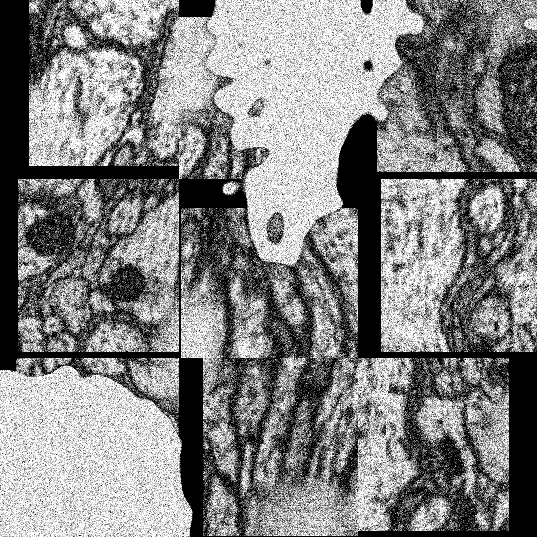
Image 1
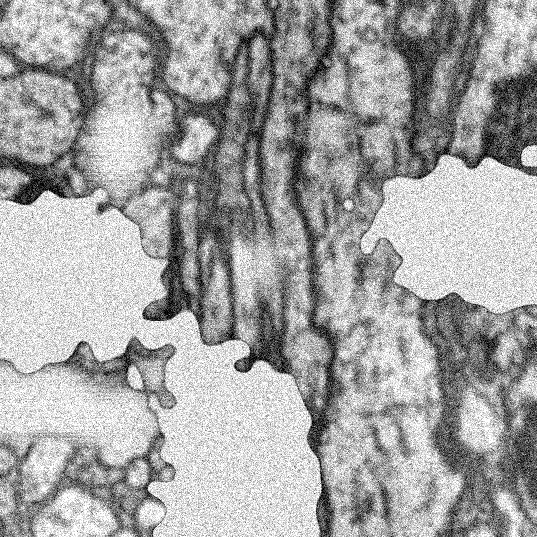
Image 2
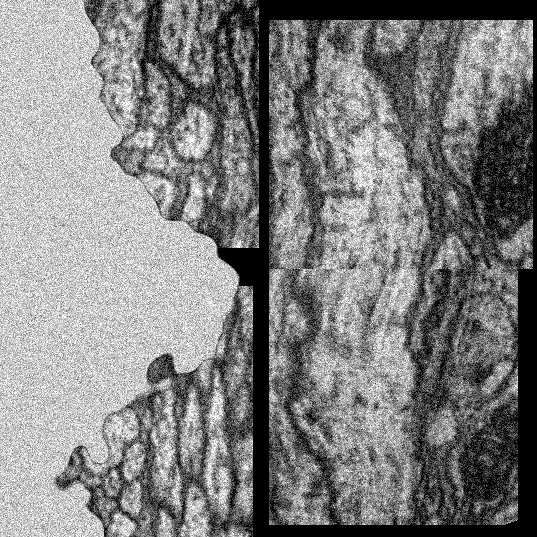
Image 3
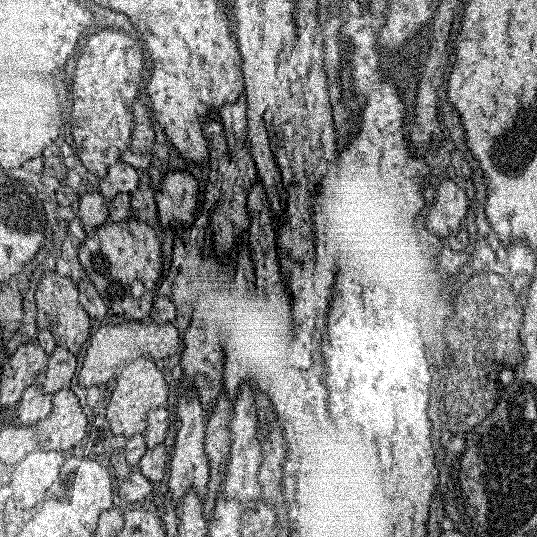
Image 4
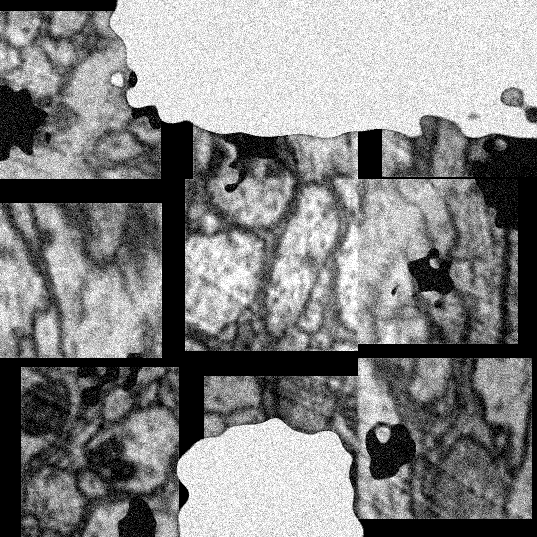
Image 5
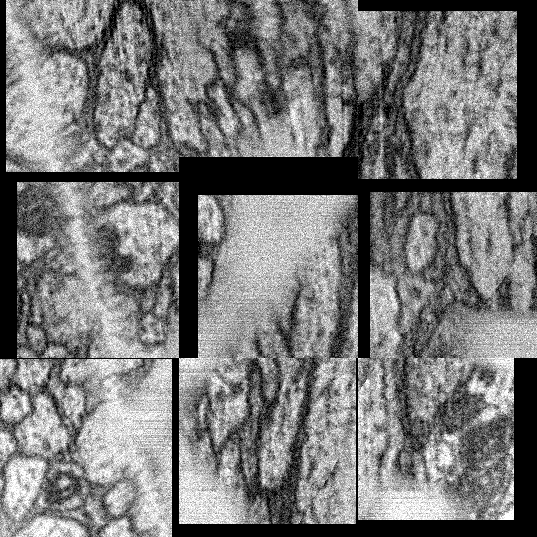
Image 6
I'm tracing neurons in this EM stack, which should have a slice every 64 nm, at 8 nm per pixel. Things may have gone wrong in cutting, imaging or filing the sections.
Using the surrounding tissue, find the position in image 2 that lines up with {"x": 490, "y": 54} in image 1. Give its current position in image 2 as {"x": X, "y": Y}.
{"x": 481, "y": 69}

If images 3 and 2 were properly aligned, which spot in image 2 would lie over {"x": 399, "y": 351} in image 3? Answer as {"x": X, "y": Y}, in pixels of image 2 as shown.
{"x": 411, "y": 339}

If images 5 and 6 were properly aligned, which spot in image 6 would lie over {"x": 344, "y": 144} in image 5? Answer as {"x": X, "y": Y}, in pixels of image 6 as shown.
{"x": 474, "y": 151}

